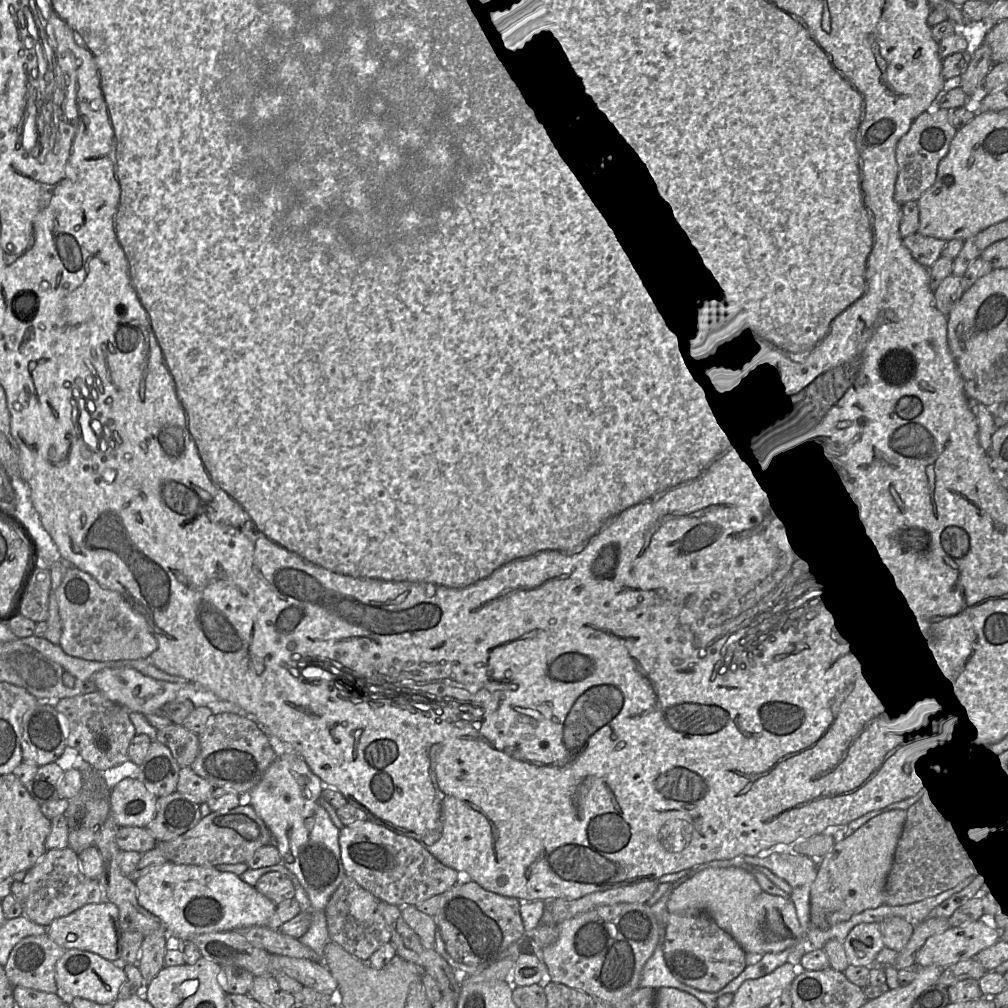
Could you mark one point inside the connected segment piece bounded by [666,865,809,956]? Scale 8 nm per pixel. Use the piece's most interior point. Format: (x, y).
(761, 923)

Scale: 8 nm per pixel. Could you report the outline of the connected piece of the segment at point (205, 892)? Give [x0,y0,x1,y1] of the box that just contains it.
[135,862,277,944]

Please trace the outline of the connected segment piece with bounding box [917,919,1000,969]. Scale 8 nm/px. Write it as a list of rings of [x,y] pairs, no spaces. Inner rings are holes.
[[[986,919],[950,926],[926,940],[918,953],[917,963],[921,966],[937,965],[944,969],[976,957],[981,950],[993,946],[999,940],[996,929]]]

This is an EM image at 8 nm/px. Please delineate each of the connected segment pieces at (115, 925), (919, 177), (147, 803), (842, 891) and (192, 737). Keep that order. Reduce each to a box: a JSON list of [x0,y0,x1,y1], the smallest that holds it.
[[47,902,122,963],[895,107,956,206],[110,777,157,828],[810,809,905,915],[156,723,199,767]]

